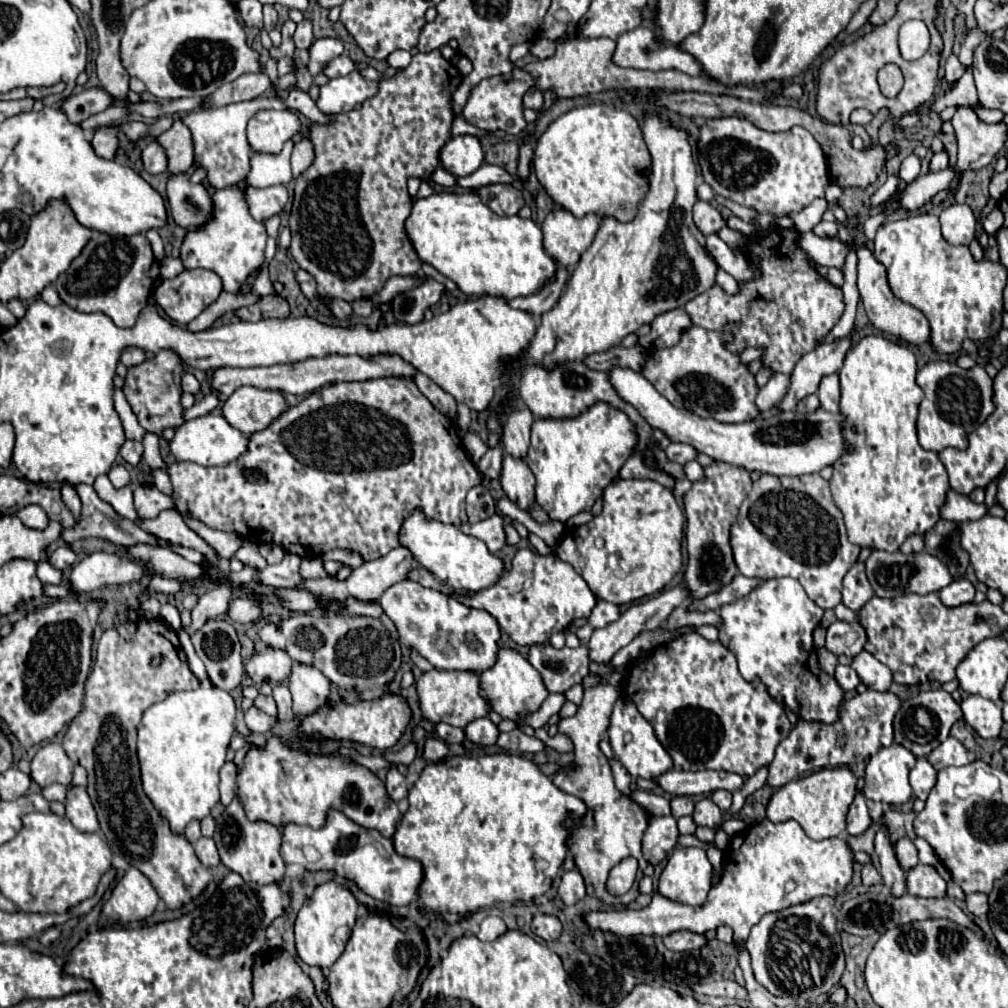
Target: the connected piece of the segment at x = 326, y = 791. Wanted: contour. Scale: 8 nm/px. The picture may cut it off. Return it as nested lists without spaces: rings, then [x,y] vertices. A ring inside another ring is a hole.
[[[279,737],[267,741],[265,749],[249,749],[243,769],[237,775],[237,795],[241,797],[247,817],[263,819],[273,825],[287,821],[303,825],[323,825],[327,809],[339,809],[353,823],[375,829],[393,839],[399,821],[399,809],[385,791],[383,781],[369,769],[351,763],[347,757],[313,757],[287,747]]]

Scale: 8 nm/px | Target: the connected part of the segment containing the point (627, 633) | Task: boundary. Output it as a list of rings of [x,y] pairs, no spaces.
[[[675,587],[675,589],[669,589],[669,591],[659,593],[657,597],[647,599],[647,601],[643,601],[643,603],[631,605],[625,613],[621,613],[621,617],[619,617],[617,621],[609,623],[609,625],[603,627],[603,629],[595,629],[595,631],[593,631],[591,641],[587,643],[587,647],[589,647],[589,659],[591,659],[591,661],[597,661],[597,663],[609,661],[621,647],[629,645],[641,631],[653,631],[653,629],[661,627],[661,625],[667,621],[669,613],[671,613],[677,605],[681,605],[685,599],[687,599],[687,591],[685,591],[683,587]]]

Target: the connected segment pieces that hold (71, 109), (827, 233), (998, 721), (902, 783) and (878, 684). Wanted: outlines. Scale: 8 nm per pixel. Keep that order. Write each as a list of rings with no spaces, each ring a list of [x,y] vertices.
[[[85,89],[77,95],[71,95],[61,109],[67,113],[67,117],[71,117],[71,121],[83,123],[91,115],[105,111],[111,105],[111,101],[113,97],[103,89]]]
[[[821,221],[815,229],[813,229],[815,235],[819,237],[837,237],[839,233],[839,223],[837,221]]]
[[[969,695],[967,699],[961,701],[963,709],[963,719],[967,721],[969,727],[977,731],[983,739],[995,739],[999,737],[999,731],[1003,727],[1003,715],[1001,709],[985,697],[979,695]]]
[[[899,743],[879,749],[867,763],[863,795],[877,803],[903,805],[911,795],[909,771],[915,765],[915,755]]]
[[[863,651],[859,653],[855,659],[853,659],[853,665],[851,665],[857,675],[861,677],[861,681],[869,687],[869,689],[875,689],[875,691],[887,691],[893,683],[893,673],[887,665],[883,665],[881,661],[877,661],[869,651]]]

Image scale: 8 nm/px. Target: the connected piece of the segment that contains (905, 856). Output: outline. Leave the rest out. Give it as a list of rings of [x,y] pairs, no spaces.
[[[901,837],[897,843],[895,843],[895,853],[897,853],[897,861],[899,865],[907,871],[911,867],[915,867],[919,863],[919,857],[917,857],[917,847],[913,845],[913,841],[909,837]]]

